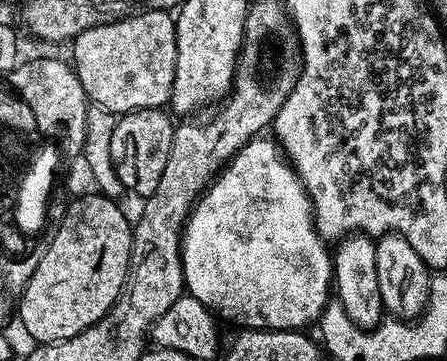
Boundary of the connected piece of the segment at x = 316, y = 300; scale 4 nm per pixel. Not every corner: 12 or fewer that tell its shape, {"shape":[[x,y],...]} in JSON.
{"shape":[[275,141],[212,179],[184,288],[237,327],[303,331],[332,254]]}

